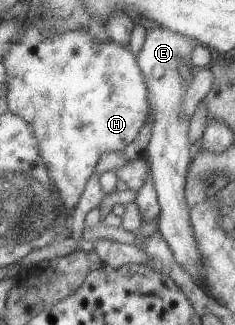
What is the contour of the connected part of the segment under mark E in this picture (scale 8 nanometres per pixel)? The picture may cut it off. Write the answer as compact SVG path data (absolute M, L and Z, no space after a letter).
M158 26L146 32L142 49L138 52L137 61L146 80L148 88L148 108L152 115L151 137L144 151L150 164L154 188L160 204L158 230L166 240L175 262L190 274L191 279L200 284L203 256L200 256L199 244L196 244L192 224L190 224L190 206L186 204L186 172L193 153L193 145L188 138L191 118L180 116L182 96L186 92L186 82L183 80L183 68L193 70L192 50L198 42L178 32L170 31L164 26Z

